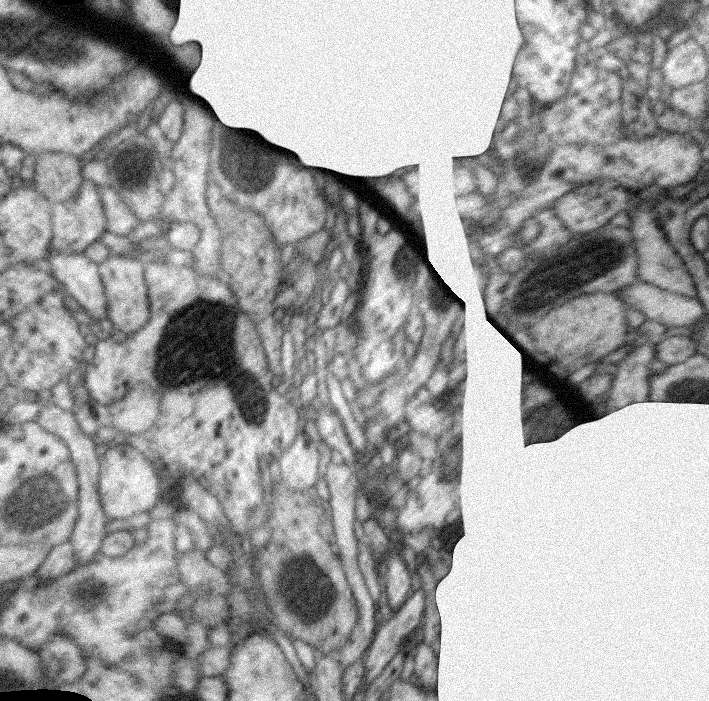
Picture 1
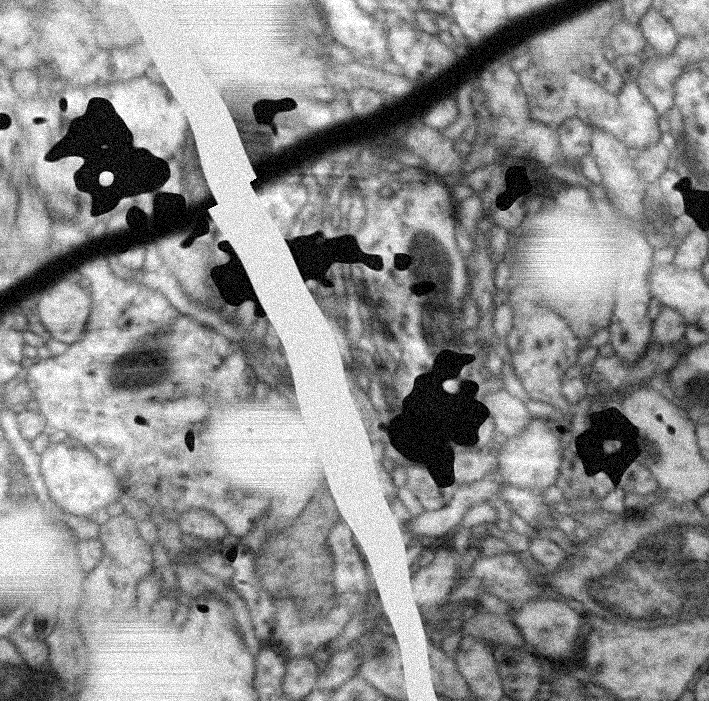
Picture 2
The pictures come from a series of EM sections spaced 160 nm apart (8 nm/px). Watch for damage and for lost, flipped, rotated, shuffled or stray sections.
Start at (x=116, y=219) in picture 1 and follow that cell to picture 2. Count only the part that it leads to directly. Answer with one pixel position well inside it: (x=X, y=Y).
(x=160, y=400)

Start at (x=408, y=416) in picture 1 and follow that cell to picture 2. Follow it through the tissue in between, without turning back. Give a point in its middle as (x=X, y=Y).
(x=510, y=416)

